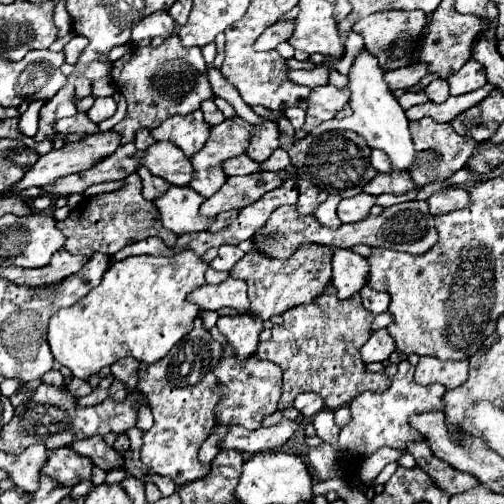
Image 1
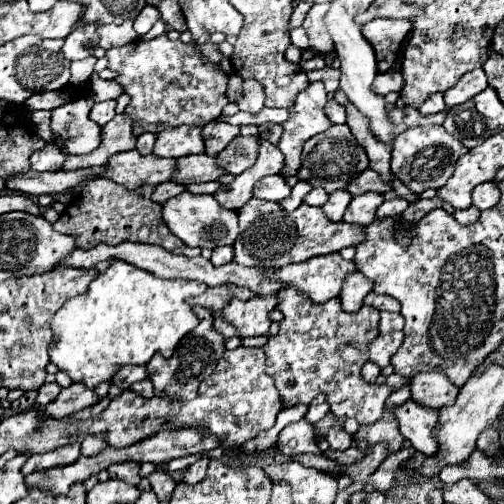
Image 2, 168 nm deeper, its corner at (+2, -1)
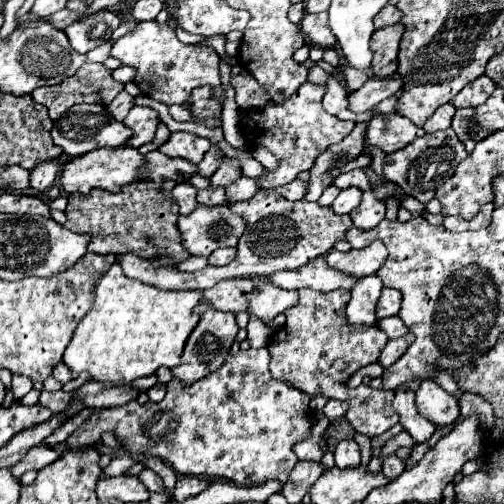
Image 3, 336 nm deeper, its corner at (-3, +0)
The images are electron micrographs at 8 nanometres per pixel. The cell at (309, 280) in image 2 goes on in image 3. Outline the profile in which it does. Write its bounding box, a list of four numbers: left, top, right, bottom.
[325,240,387,278]

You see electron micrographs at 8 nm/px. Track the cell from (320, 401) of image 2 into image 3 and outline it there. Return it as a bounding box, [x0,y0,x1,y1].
[323,398,347,420]

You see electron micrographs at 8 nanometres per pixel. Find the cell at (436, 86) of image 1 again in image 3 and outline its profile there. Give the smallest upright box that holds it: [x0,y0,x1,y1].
[425,104,455,134]

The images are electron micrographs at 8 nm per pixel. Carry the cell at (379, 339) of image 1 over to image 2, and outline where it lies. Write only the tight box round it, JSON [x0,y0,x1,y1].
[370,331,404,367]

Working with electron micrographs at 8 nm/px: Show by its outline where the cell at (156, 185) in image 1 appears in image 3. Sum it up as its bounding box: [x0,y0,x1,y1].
[171,184,197,214]

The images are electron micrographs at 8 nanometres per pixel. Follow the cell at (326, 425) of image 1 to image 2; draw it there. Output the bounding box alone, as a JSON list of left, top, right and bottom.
[326,429,352,451]

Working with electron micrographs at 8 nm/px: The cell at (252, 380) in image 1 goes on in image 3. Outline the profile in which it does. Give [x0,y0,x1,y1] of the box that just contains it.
[65,348,313,486]

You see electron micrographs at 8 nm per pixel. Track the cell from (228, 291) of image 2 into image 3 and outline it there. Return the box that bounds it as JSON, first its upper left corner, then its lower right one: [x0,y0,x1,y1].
[201,278,253,312]

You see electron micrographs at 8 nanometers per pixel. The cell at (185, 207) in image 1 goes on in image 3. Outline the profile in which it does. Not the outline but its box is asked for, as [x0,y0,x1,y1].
[177,206,245,256]

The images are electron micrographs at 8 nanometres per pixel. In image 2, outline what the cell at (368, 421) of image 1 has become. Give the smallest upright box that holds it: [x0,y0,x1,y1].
[354,409,402,451]

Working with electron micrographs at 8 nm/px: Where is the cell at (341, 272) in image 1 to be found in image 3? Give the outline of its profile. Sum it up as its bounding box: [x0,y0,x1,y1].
[347,274,383,324]

